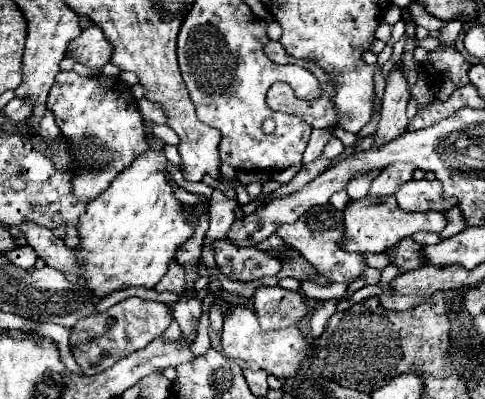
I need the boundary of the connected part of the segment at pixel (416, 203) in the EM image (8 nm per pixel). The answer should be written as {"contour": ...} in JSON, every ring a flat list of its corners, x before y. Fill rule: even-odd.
{"contour":[[408,180,400,190,396,190,398,206,406,212,428,212,428,210,448,210,456,206,454,198,442,198,442,186,438,180]]}

